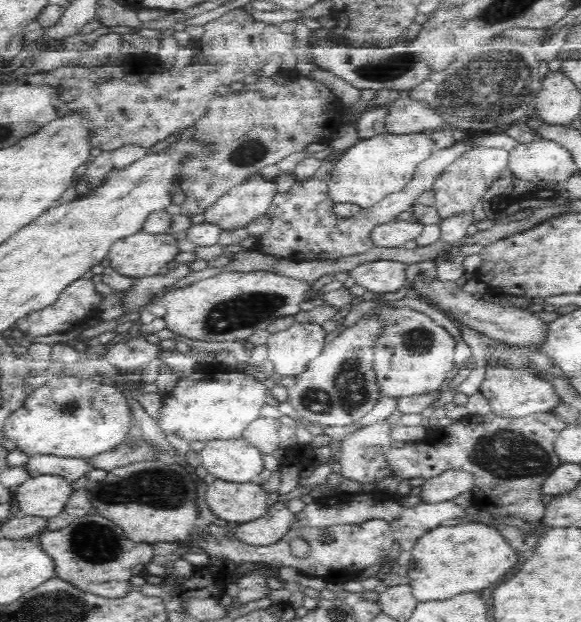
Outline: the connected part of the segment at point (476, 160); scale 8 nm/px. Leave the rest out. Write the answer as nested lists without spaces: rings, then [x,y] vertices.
[[[473,148],[473,150],[465,150],[463,154],[459,154],[449,166],[443,168],[443,172],[435,178],[432,184],[436,198],[434,206],[437,207],[441,218],[447,218],[459,211],[470,210],[476,202],[481,202],[487,187],[504,175],[506,169],[507,152],[501,148]]]

